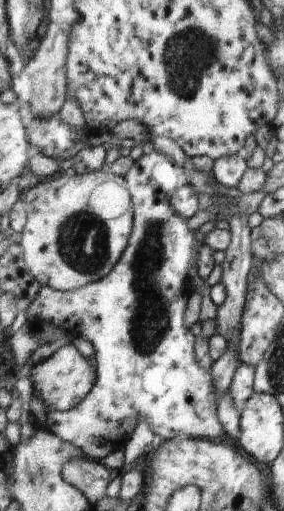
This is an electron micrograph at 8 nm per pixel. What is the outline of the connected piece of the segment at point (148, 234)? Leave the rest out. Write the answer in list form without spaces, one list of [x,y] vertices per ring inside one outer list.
[[[152,151],[149,154],[143,154],[141,158],[137,159],[134,161],[134,164],[132,164],[132,168],[128,170],[126,173],[126,176],[123,176],[126,179],[126,184],[127,184],[127,189],[129,190],[131,199],[132,199],[132,206],[133,206],[133,227],[130,233],[130,238],[128,241],[128,246],[124,249],[124,252],[122,253],[122,256],[118,259],[118,262],[113,266],[113,269],[110,271],[110,274],[108,276],[104,276],[102,280],[97,280],[97,281],[92,281],[91,283],[85,284],[83,287],[74,289],[74,290],[69,290],[69,291],[57,291],[54,290],[53,288],[50,287],[40,287],[40,290],[38,291],[38,294],[36,295],[36,298],[32,301],[32,304],[30,306],[30,315],[36,315],[39,316],[41,319],[44,319],[45,321],[48,321],[49,323],[54,324],[54,326],[57,327],[62,327],[63,329],[66,329],[67,331],[71,331],[76,336],[82,336],[86,340],[90,340],[92,342],[95,353],[94,353],[94,358],[96,359],[96,378],[94,381],[94,386],[92,387],[92,390],[86,395],[86,398],[78,404],[78,406],[75,406],[73,409],[70,409],[69,411],[47,411],[47,419],[44,424],[44,427],[50,431],[51,433],[54,433],[60,440],[69,442],[70,444],[73,444],[74,446],[77,446],[81,452],[83,453],[83,456],[88,458],[88,459],[94,459],[97,462],[100,462],[105,456],[108,456],[111,452],[114,452],[118,450],[118,446],[120,445],[120,436],[126,436],[126,434],[130,435],[133,433],[133,430],[135,429],[135,426],[139,423],[139,420],[141,418],[145,418],[149,422],[149,427],[151,428],[151,431],[154,434],[160,434],[162,438],[165,439],[176,439],[176,438],[183,438],[183,437],[190,437],[190,438],[197,438],[197,439],[208,439],[208,440],[214,440],[214,438],[218,438],[218,436],[222,436],[225,434],[225,430],[222,428],[221,422],[218,420],[217,417],[217,402],[215,399],[215,394],[213,391],[213,384],[211,381],[211,374],[209,373],[210,371],[202,369],[198,361],[196,360],[195,357],[195,345],[196,345],[196,337],[194,334],[190,333],[190,329],[186,328],[184,326],[184,311],[186,310],[186,303],[188,300],[189,295],[193,292],[193,290],[190,287],[189,281],[188,281],[188,269],[196,262],[197,258],[197,253],[194,250],[194,244],[195,243],[195,233],[196,231],[190,230],[188,228],[187,220],[184,220],[182,217],[179,217],[177,215],[177,212],[171,207],[169,198],[170,195],[179,188],[182,188],[182,186],[188,184],[189,180],[187,179],[187,174],[183,167],[178,167],[177,165],[174,165],[171,162],[171,159],[166,157],[163,154],[160,154],[159,152]]]

